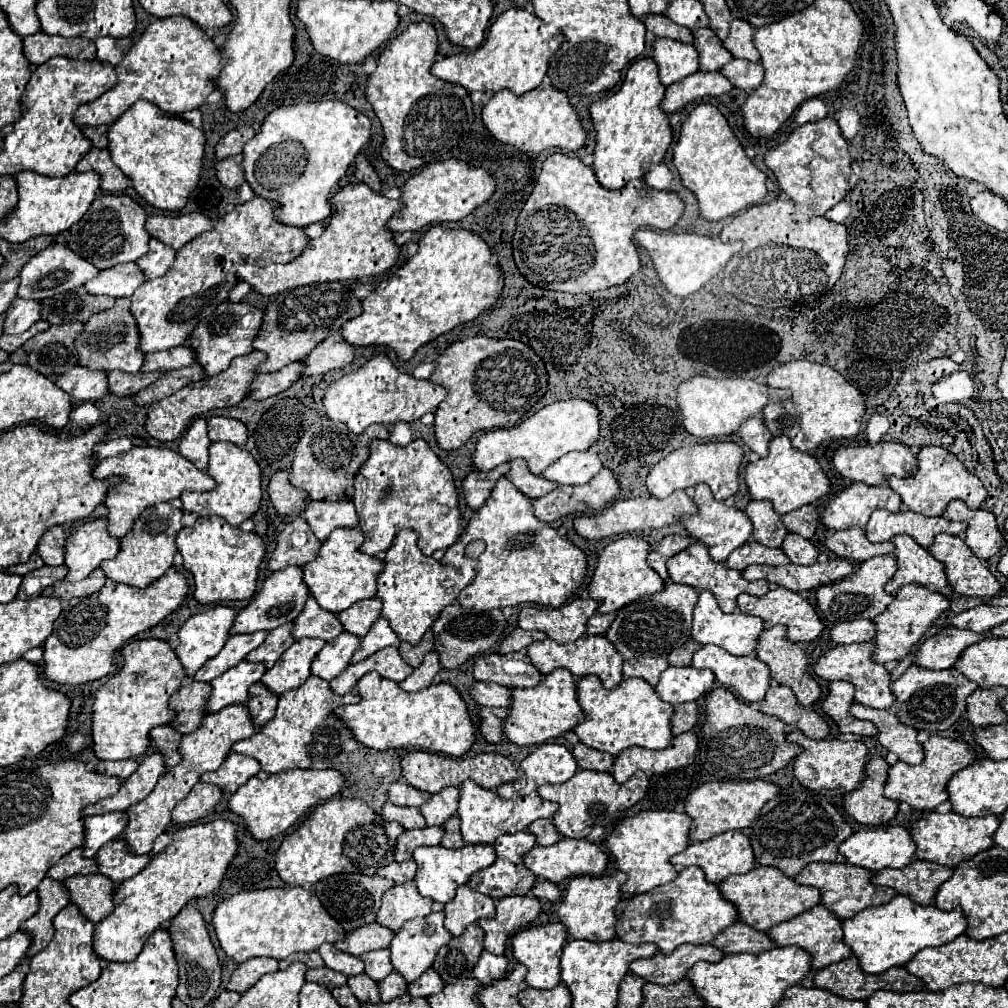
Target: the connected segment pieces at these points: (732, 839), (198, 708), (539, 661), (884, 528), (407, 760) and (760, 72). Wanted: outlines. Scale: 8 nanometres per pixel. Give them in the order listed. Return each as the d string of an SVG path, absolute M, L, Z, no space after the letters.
M726 831L720 833L708 841L700 841L700 843L690 843L682 853L672 857L674 865L682 865L682 867L690 867L696 865L700 869L704 869L706 879L720 885L728 875L738 875L738 873L748 873L756 867L756 857L754 857L754 849L750 845L748 835L744 835L742 831Z
M186 681L178 693L172 695L170 707L178 713L172 725L180 733L192 733L202 725L202 719L208 715L206 705L210 697L210 683Z
M586 635L574 643L556 643L550 639L536 641L528 647L528 657L540 669L540 673L546 673L546 675L552 673L554 669L564 667L564 669L572 671L574 677L584 677L584 675L602 677L602 683L606 689L616 689L616 685L620 685L620 681L624 681L624 675L622 675L624 657L614 647L614 643L610 643L608 637L604 637L604 635L596 635L596 637Z
M876 511L872 513L868 525L866 525L866 535L872 543L882 543L882 541L892 541L896 535L906 533L914 537L916 543L922 547L930 547L936 533L936 519L938 517L924 517L920 513L888 513L888 511Z
M410 751L402 759L402 775L416 789L428 791L428 793L438 793L440 789L444 789L448 785L460 787L466 779L476 781L484 789L494 789L494 787L500 787L504 783L522 779L524 771L516 769L506 757L496 755L496 753L480 753L474 757L446 757L446 755L428 753L428 751Z
M732 59L728 65L722 67L722 73L734 83L734 87L744 91L754 91L764 81L764 67L760 63L744 59Z

